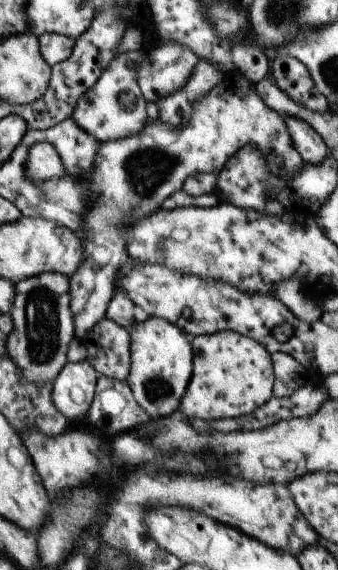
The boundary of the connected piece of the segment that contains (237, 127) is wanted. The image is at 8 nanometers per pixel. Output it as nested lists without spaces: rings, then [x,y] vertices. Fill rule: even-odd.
[[[235,69],[224,73],[223,80],[214,89],[193,103],[190,119],[181,127],[175,129],[158,118],[147,122],[145,128],[136,135],[99,144],[93,170],[87,175],[87,194],[91,195],[91,208],[87,208],[83,221],[81,218],[79,230],[83,258],[80,267],[69,278],[71,312],[77,338],[84,340],[85,335],[105,318],[108,304],[115,294],[117,273],[132,260],[127,252],[129,235],[126,227],[159,210],[166,198],[183,189],[189,177],[201,173],[218,176],[226,162],[245,145],[258,148],[268,160],[271,171],[281,177],[291,177],[304,164],[293,146],[284,116],[269,108],[257,92],[256,84]]]

